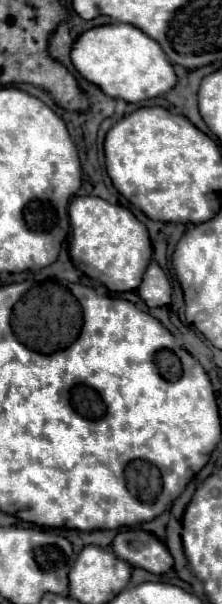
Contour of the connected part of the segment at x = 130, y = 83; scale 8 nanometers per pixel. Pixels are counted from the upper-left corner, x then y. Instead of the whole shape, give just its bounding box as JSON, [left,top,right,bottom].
[71,23,175,103]

